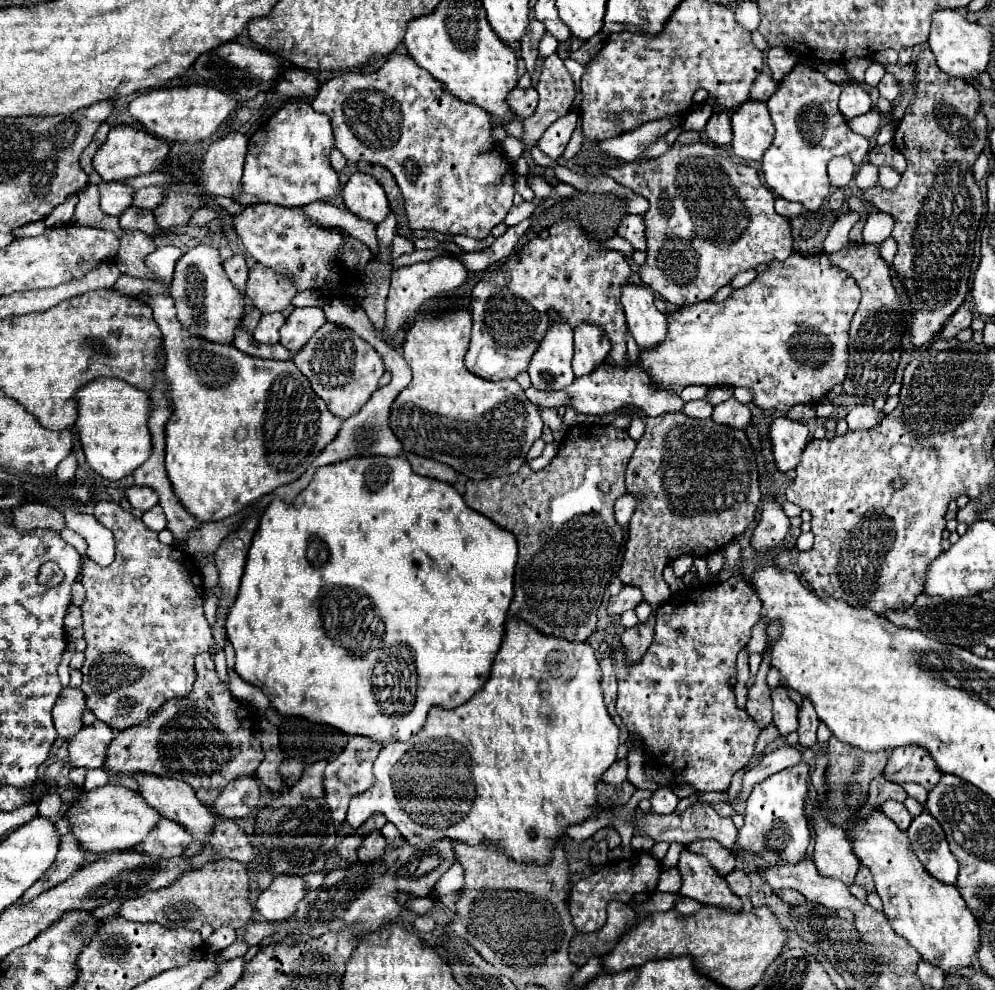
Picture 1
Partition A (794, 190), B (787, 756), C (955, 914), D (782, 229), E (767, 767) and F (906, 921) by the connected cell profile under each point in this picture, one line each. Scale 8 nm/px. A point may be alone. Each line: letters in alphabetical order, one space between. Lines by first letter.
A
B E
C F
D

